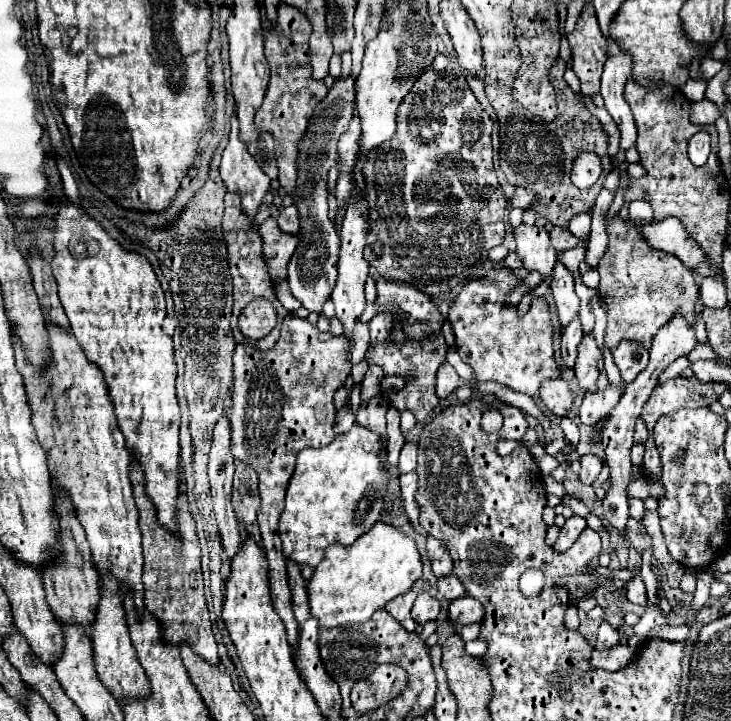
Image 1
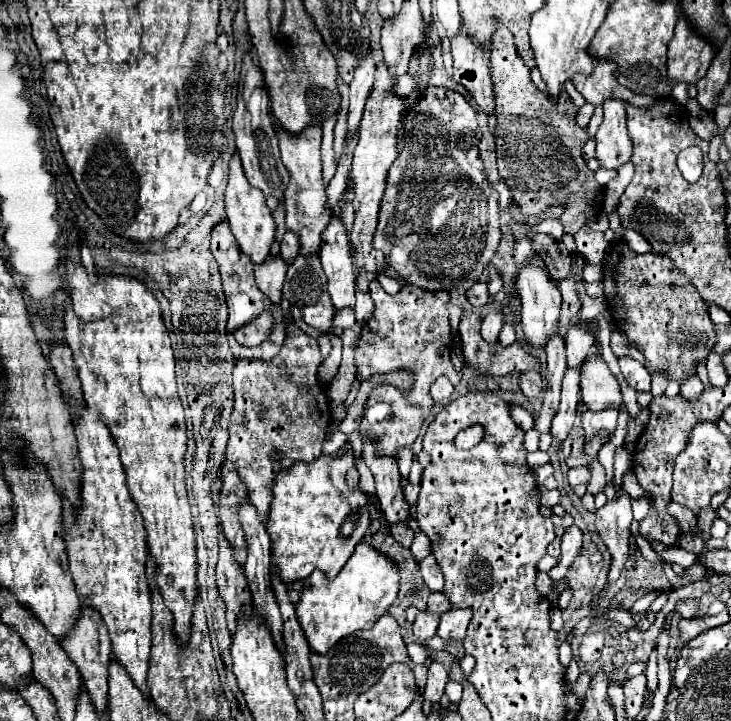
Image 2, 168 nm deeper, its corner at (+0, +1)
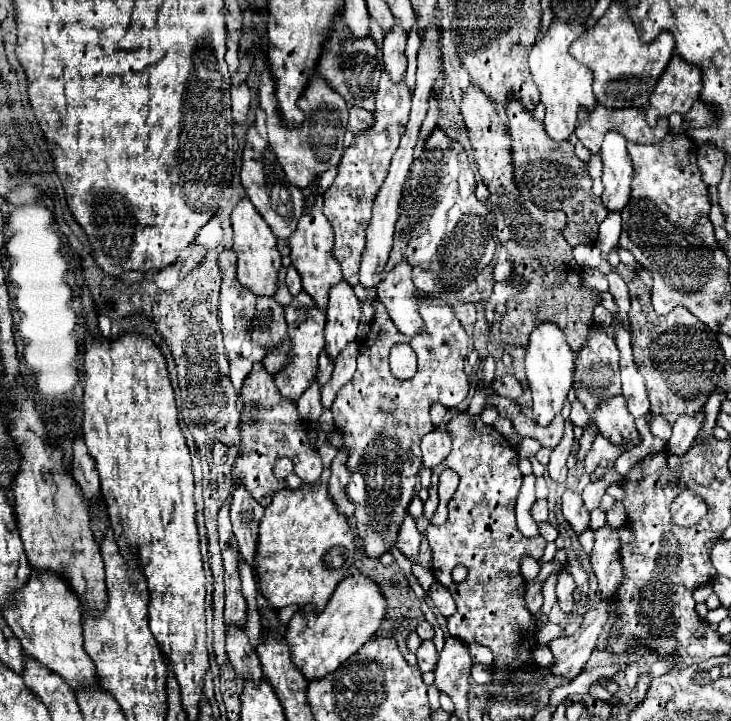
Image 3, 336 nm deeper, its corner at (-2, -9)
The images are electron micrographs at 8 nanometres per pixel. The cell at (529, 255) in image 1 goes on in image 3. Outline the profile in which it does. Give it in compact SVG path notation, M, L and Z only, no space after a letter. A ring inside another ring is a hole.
M542 324L536 326L530 334L530 344L526 348L526 376L532 390L534 400L534 420L540 426L548 426L556 414L562 412L562 406L566 402L566 396L572 388L574 378L574 352L570 350L564 332L558 330L554 324Z

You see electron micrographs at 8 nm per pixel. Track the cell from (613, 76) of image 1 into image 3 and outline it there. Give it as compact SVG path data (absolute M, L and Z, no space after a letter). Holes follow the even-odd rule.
M610 132L602 144L602 164L604 164L604 194L602 204L608 212L622 212L630 200L630 182L632 182L632 162L626 152L626 140Z

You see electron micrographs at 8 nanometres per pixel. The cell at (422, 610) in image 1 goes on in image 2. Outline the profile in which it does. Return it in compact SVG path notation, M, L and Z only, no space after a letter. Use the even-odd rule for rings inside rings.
M428 610L418 612L416 620L414 620L414 636L418 642L430 640L432 636L436 636L436 628L438 628L438 614L432 614Z

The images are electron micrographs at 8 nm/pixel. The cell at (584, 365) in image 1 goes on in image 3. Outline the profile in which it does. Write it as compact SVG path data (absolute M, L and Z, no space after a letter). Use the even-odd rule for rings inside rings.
M622 396L610 398L610 402L602 402L598 414L594 414L594 420L600 434L614 446L640 446L640 434L634 426L634 418L630 418L626 410L626 400Z

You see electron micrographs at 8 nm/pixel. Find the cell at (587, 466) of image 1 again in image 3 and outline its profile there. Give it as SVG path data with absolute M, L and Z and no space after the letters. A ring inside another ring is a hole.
M574 490L564 492L560 500L560 512L576 536L580 536L586 528L590 528L590 512L586 510L578 492Z

